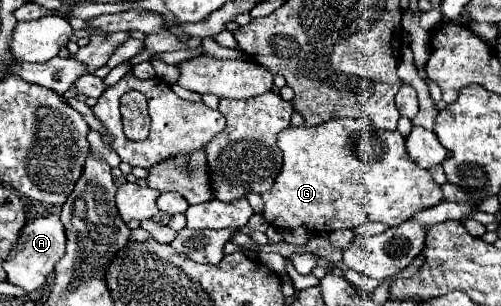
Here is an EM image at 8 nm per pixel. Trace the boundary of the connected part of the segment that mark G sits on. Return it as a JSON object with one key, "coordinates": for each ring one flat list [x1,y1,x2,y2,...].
{"coordinates":[[337,117,317,127,303,125,281,131,277,145,283,151,283,169,273,187,261,195,265,201,263,217,281,231,305,227,311,233,331,233,337,229,355,229,371,221,397,227,415,213,439,205,443,201,443,191,433,181,429,171,423,171,411,163,405,151,405,137,399,131,385,131,371,125,373,123,363,117]]}

